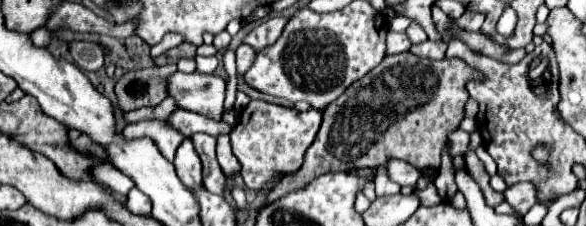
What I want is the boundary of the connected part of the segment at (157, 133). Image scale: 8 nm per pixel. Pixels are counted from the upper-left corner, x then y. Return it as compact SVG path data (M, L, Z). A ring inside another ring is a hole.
M160 119L128 123L124 127L124 137L140 137L140 135L154 139L156 145L160 147L160 153L168 161L174 161L174 153L180 147L180 143L184 141L184 135L180 131L176 131L174 127L168 127L168 123L160 121Z

